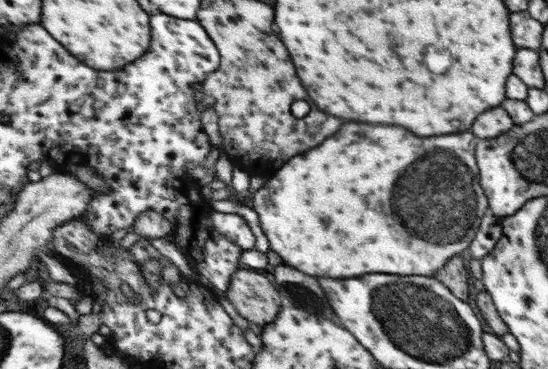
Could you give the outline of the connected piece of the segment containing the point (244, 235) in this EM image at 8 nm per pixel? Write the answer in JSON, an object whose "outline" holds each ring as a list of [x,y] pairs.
{"outline":[[[213,211],[211,214],[213,227],[235,242],[243,251],[250,251],[256,248],[256,236],[248,222],[237,213],[222,213]]]}

